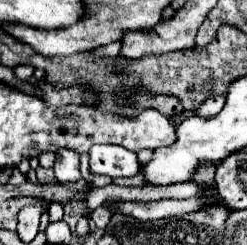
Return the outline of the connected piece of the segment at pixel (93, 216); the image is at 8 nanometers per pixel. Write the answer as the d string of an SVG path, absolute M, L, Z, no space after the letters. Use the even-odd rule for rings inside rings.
M100 205L98 209L94 209L94 211L90 213L90 221L92 221L96 227L102 227L102 229L108 225L110 217L112 217L112 211L106 211L106 205Z

